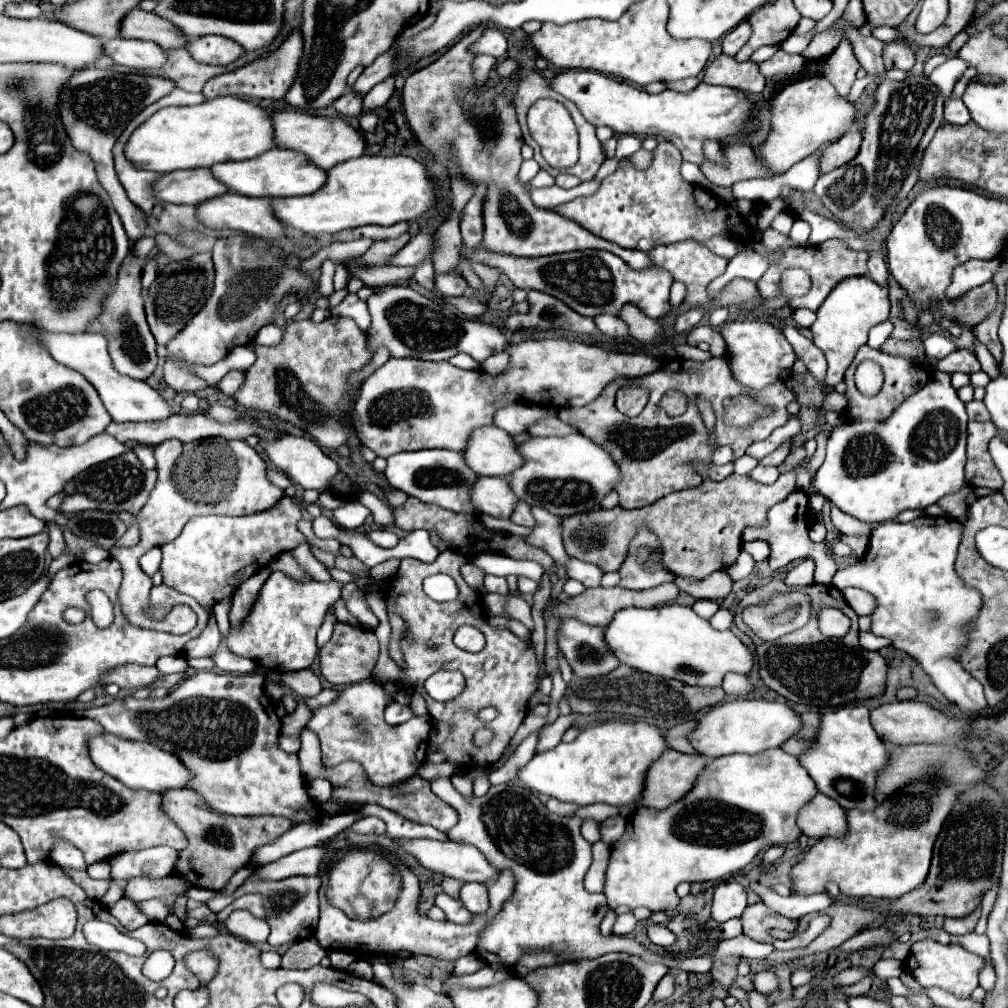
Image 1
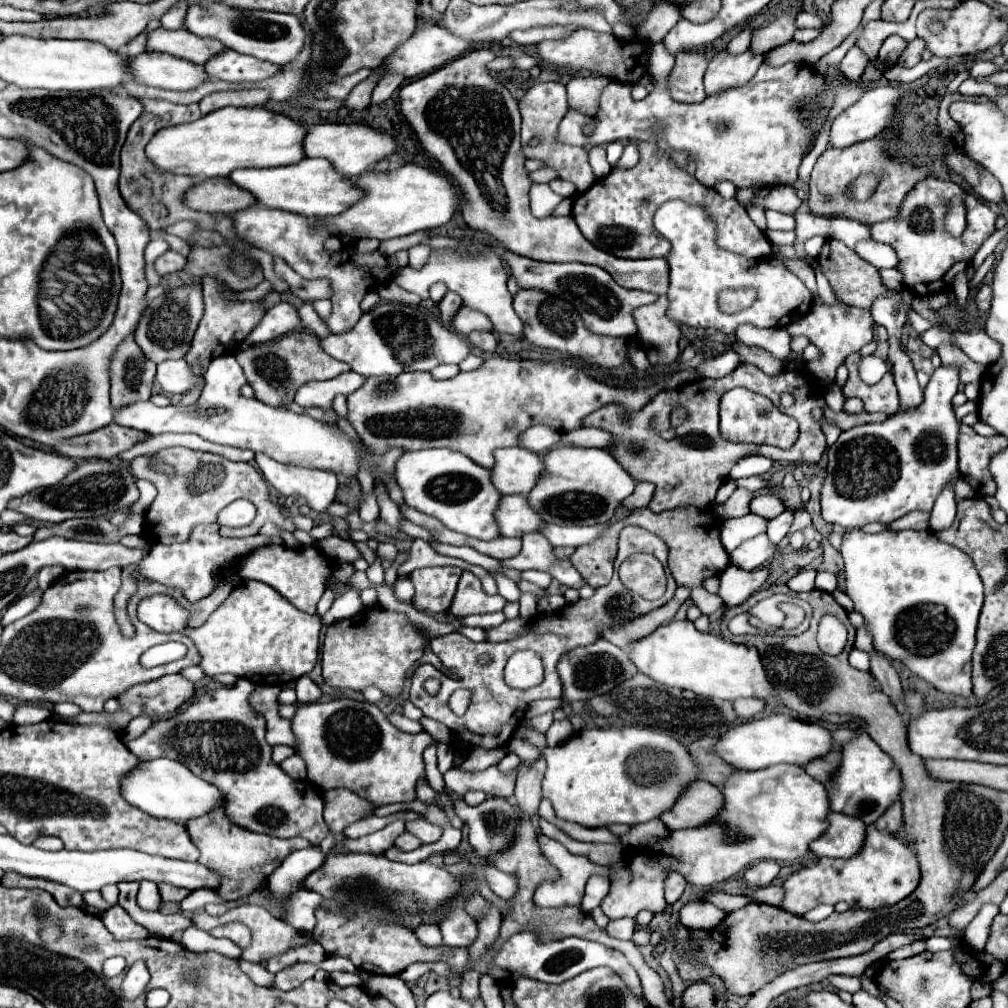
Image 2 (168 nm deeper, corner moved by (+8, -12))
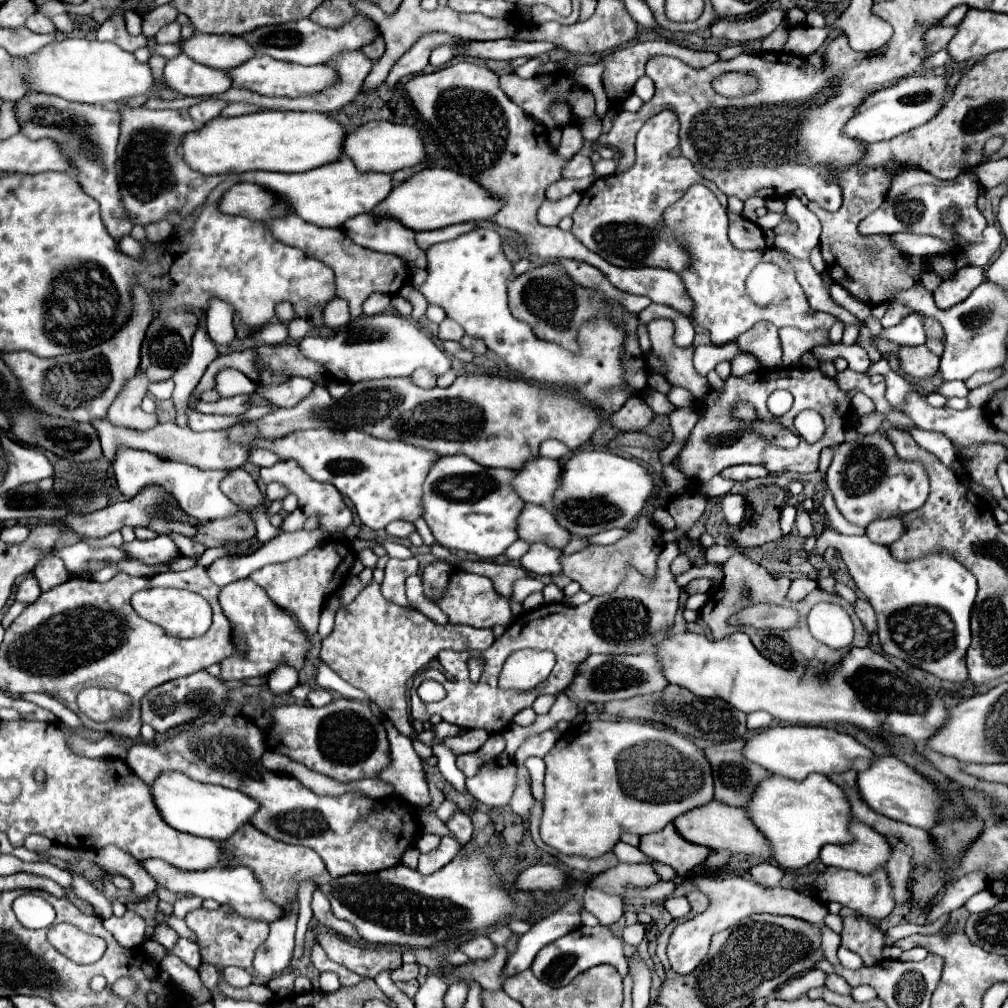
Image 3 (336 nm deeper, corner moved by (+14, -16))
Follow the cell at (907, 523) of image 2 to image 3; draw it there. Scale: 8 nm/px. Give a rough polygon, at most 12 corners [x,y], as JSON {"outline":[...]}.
{"outline":[[900,518],[874,520],[866,536],[890,546],[904,534]]}

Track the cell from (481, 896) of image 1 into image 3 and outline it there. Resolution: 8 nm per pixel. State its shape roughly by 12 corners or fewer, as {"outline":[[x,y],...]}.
{"outline":[[498,946],[490,960],[454,968],[456,980],[476,980],[490,992],[504,986],[500,974],[508,950]]}

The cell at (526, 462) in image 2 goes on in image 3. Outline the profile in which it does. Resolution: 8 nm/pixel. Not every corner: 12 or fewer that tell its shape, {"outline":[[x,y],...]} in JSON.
{"outline":[[538,456],[512,486],[524,502],[552,504],[562,462]]}

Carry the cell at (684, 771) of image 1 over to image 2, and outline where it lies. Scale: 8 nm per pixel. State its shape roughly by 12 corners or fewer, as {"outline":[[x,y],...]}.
{"outline":[[694,780],[660,820],[668,830],[710,822],[722,808],[720,790]]}

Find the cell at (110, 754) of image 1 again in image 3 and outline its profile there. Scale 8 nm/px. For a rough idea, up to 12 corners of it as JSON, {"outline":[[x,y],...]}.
{"outline":[[162,774],[152,796],[172,828],[228,840],[260,804],[240,790]]}

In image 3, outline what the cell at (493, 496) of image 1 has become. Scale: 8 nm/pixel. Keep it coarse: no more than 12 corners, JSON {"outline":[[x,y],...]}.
{"outline":[[526,504],[518,534],[562,550],[572,538],[548,508]]}

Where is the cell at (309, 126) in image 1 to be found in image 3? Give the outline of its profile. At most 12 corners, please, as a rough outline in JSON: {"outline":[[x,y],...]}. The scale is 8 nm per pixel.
{"outline":[[408,124],[348,128],[344,154],[364,172],[414,168],[426,158]]}

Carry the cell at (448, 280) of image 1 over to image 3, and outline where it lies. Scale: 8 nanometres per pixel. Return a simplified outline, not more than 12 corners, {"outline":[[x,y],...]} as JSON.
{"outline":[[450,318],[438,330],[440,340],[460,340],[464,330]]}

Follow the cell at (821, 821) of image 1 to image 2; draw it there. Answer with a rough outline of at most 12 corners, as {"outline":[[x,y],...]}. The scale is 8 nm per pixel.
{"outline":[[830,812],[830,828],[810,842],[818,858],[850,858],[866,824]]}

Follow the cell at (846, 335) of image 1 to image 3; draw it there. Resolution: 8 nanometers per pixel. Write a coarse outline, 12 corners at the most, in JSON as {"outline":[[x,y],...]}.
{"outline":[[780,328],[784,366],[800,366],[804,352],[830,344],[828,330]]}

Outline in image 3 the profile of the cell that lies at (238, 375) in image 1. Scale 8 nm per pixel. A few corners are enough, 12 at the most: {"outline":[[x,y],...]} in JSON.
{"outline":[[249,395],[198,400],[194,409],[206,414],[238,415],[249,407]]}

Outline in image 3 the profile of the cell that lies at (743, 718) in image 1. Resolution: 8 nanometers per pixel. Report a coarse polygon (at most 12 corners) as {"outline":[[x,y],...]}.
{"outline":[[772,726],[742,754],[804,780],[864,772],[874,752],[824,726]]}

